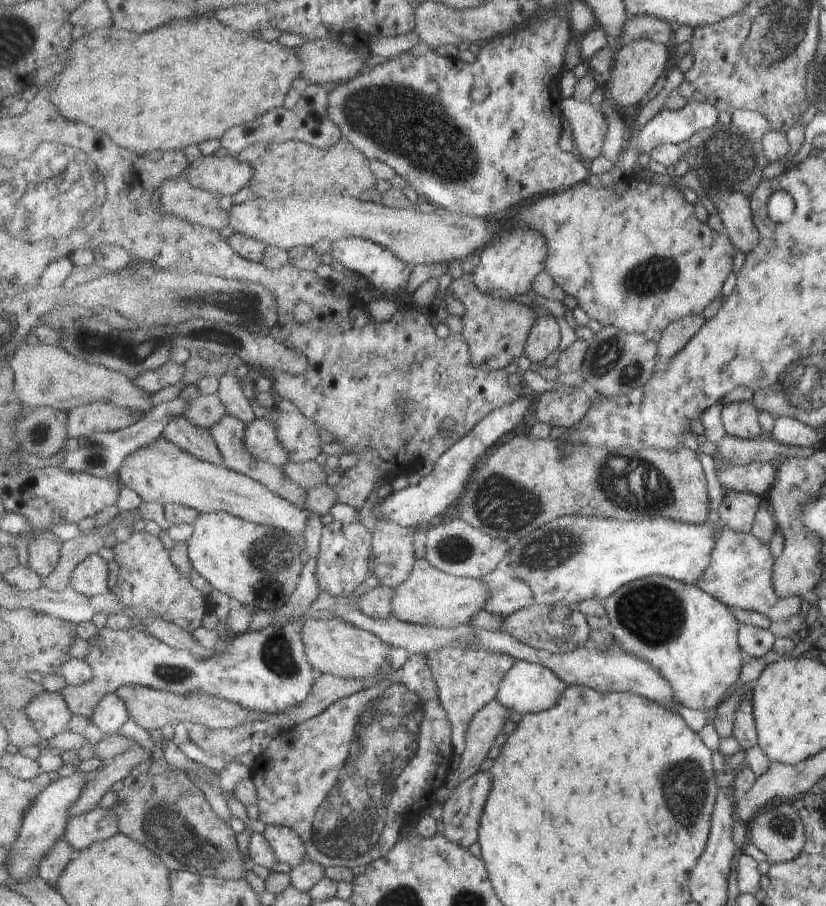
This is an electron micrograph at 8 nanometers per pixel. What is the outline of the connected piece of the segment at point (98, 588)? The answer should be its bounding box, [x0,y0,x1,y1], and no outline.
[71,553,110,597]

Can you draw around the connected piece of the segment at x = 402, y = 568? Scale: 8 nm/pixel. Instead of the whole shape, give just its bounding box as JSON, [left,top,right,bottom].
[372,517,428,588]

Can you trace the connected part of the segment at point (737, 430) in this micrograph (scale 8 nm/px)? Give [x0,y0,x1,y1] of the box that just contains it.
[721,400,760,439]

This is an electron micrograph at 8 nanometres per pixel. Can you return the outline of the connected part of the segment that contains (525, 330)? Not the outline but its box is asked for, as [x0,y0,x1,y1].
[448,272,541,372]

